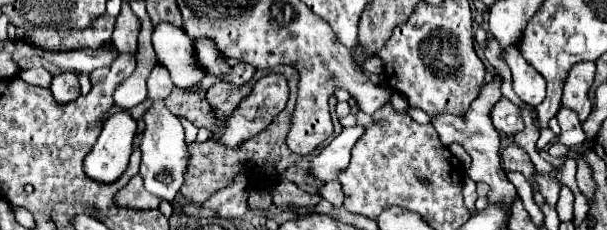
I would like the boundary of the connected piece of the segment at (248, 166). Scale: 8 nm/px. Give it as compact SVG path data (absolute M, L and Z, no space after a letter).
M276 66L272 72L284 74L288 80L289 98L286 108L270 122L268 128L264 128L262 132L258 132L250 140L242 142L238 148L224 146L218 136L210 136L202 144L192 144L190 146L190 152L192 152L190 172L186 174L186 184L180 188L182 196L188 202L204 204L214 192L230 186L238 174L248 176L248 184L252 190L272 188L272 184L274 184L272 180L278 180L278 178L286 178L286 180L294 182L298 188L312 195L317 194L319 188L324 185L324 182L313 175L309 175L310 160L306 160L306 156L298 156L298 154L290 152L290 148L286 144L286 134L290 132L290 126L292 126L292 112L296 106L300 74L292 66Z

